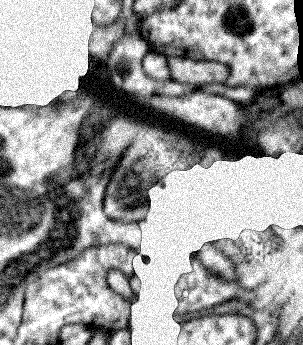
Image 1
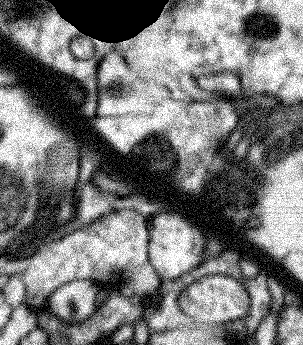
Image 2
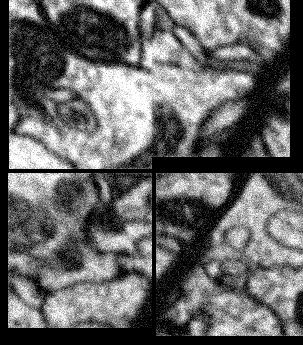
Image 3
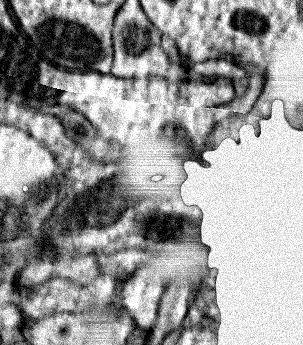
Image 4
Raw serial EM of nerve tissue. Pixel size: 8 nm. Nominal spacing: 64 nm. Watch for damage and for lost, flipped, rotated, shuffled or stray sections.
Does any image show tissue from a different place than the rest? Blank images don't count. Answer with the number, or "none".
none

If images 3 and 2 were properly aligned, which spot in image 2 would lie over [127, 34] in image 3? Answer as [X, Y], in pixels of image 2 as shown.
[82, 91]

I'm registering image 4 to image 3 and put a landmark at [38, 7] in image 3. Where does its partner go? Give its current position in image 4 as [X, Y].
[11, 17]

